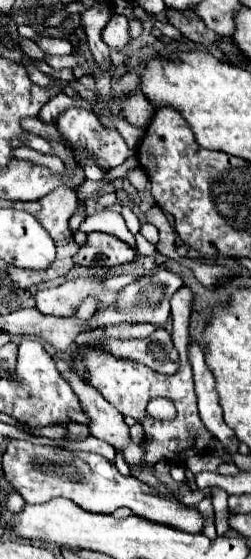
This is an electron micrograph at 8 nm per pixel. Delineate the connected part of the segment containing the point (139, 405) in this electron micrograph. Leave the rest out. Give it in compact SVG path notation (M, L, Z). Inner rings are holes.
M182 286L172 302L172 318L174 318L174 344L180 352L180 370L174 376L162 376L154 370L148 370L148 366L140 364L140 362L132 362L130 358L122 360L122 358L114 358L110 354L106 354L100 348L88 348L88 350L80 350L76 352L74 360L82 360L84 368L88 370L88 378L86 382L90 386L94 386L114 408L118 408L120 414L124 416L132 416L136 418L138 424L144 426L144 462L148 462L148 466L156 464L158 460L166 460L166 462L174 462L174 464L182 464L182 460L192 458L192 456L200 456L208 450L208 444L212 440L212 434L206 430L206 426L202 424L200 416L198 416L198 408L196 408L196 392L194 392L194 380L192 380L192 370L186 358L186 350L188 350L188 320L190 320L190 312L192 312L192 304L194 304L194 292L188 286ZM152 398L168 398L174 402L176 406L176 418L172 420L156 420L152 416L148 416L146 406Z

